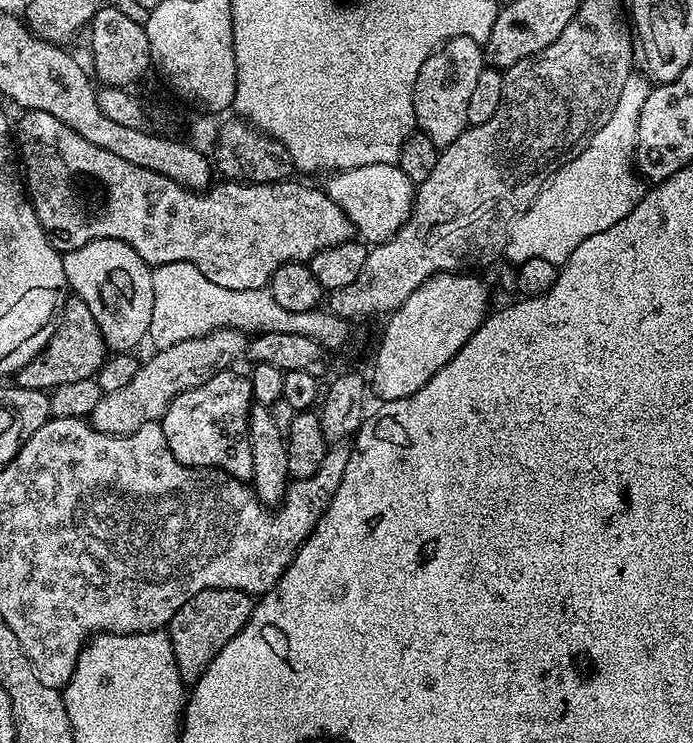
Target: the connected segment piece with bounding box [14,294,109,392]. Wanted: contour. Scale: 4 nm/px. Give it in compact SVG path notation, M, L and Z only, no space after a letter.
M72 294L60 307L60 315L56 318L56 329L50 342L46 342L44 349L33 360L26 362L26 366L17 370L14 384L18 388L43 392L66 386L70 382L90 380L95 377L96 371L108 355L108 347L100 336L98 322L94 322L94 314L90 314L82 298Z

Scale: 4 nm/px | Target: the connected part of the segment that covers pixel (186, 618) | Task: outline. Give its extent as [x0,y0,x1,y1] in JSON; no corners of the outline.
[166,588,254,684]

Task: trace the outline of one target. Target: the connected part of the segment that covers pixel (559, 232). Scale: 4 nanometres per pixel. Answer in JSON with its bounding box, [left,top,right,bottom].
[504,74,653,266]

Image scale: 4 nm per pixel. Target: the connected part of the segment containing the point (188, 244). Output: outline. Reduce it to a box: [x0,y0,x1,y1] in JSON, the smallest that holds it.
[14,111,354,290]

